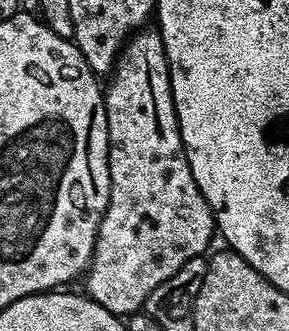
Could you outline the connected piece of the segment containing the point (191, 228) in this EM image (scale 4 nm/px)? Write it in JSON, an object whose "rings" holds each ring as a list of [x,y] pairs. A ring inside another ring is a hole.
{"rings":[[[143,27],[130,34],[129,41],[123,45],[122,52],[118,54],[118,62],[109,74],[108,80],[110,80],[110,86],[108,84],[105,86],[104,96],[106,98],[106,118],[108,119],[108,139],[110,140],[110,198],[98,228],[98,238],[94,244],[90,268],[84,274],[84,282],[86,281],[84,293],[96,303],[100,303],[100,307],[104,307],[109,313],[133,315],[145,306],[148,295],[152,295],[152,291],[156,291],[156,287],[160,287],[160,283],[164,283],[164,279],[172,279],[172,275],[176,275],[176,271],[180,271],[180,267],[184,267],[184,263],[188,259],[201,257],[211,248],[211,246],[209,247],[210,240],[216,237],[216,226],[213,211],[208,207],[200,187],[196,187],[196,179],[192,179],[192,167],[188,163],[186,149],[182,146],[180,127],[176,119],[176,107],[170,86],[170,64],[166,62],[162,34],[158,32],[157,28]]]}

